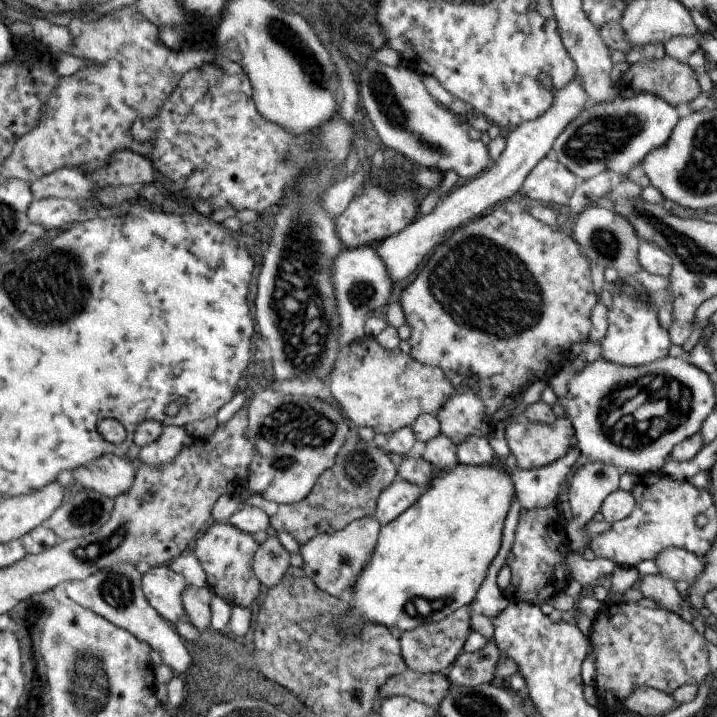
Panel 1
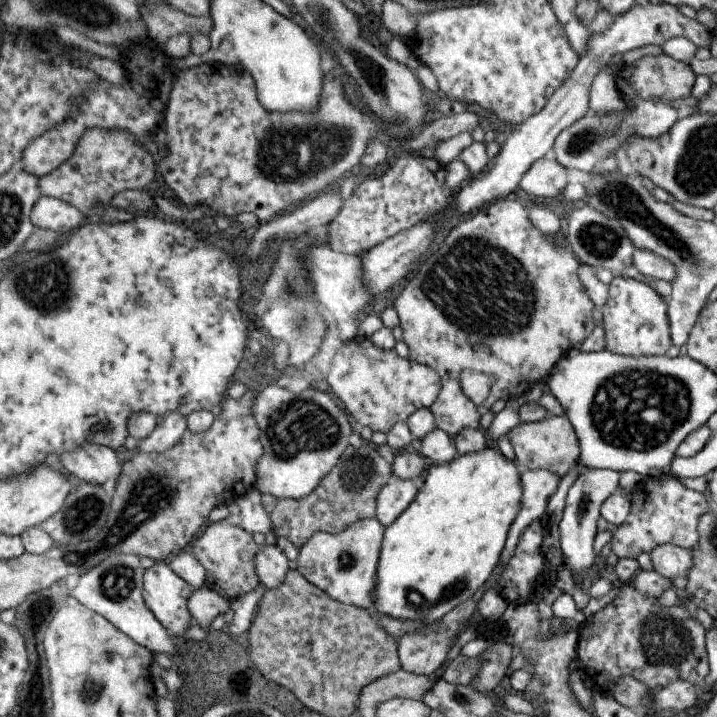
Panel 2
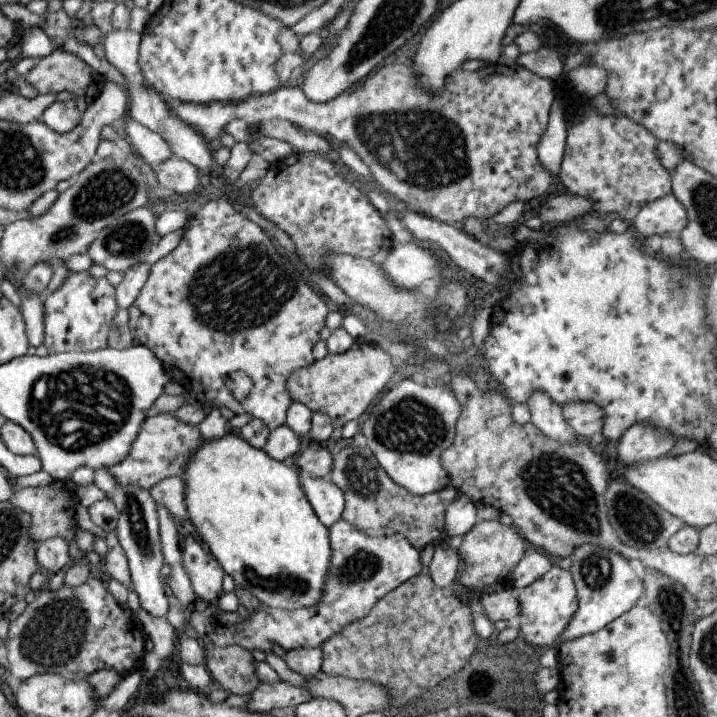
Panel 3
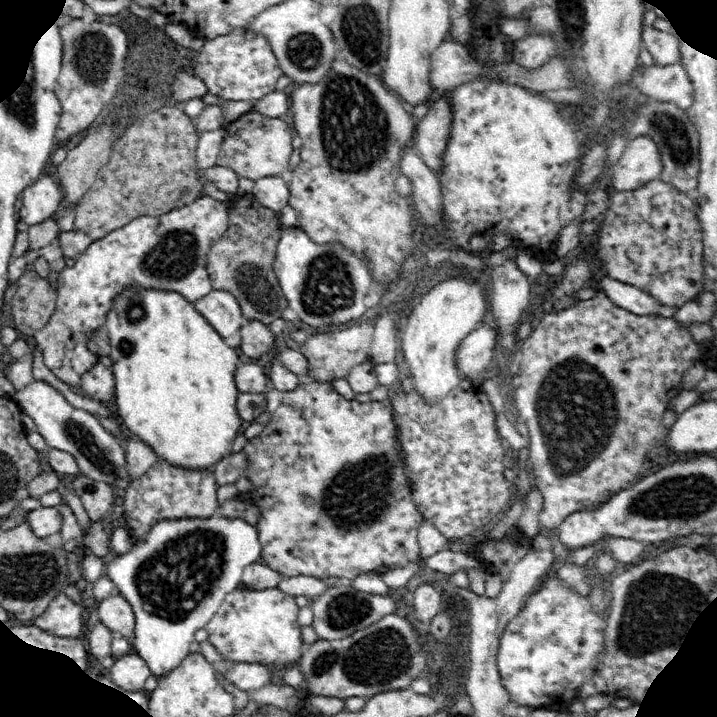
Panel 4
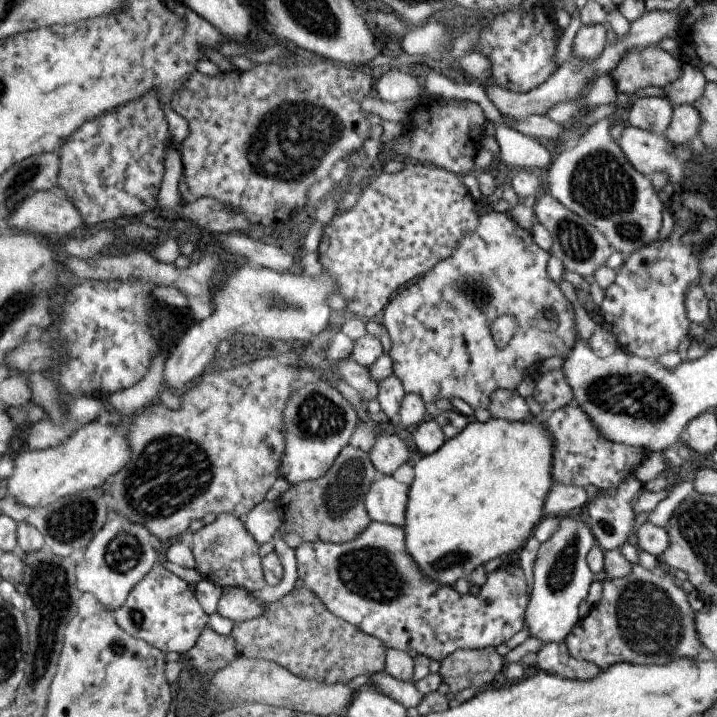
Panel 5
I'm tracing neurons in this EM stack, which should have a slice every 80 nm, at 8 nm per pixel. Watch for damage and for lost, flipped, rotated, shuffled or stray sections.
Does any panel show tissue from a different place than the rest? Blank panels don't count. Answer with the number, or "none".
none

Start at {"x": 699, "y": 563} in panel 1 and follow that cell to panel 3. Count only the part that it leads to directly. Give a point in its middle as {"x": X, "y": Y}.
{"x": 53, "y": 555}

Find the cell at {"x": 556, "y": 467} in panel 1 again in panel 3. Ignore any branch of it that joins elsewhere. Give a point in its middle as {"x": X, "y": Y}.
{"x": 170, "y": 493}

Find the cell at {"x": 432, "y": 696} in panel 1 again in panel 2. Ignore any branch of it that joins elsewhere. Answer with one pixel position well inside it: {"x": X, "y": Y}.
{"x": 398, "y": 685}

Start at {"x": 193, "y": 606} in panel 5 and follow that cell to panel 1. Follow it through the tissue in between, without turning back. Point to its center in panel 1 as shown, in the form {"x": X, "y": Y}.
{"x": 162, "y": 589}

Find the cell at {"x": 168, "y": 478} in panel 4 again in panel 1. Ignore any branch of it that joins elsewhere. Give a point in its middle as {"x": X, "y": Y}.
{"x": 535, "y": 445}

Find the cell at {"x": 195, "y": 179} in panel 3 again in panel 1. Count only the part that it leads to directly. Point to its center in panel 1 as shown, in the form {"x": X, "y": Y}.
{"x": 548, "y": 182}

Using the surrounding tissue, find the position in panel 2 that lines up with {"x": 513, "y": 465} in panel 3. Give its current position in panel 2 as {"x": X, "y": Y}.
{"x": 203, "y": 465}

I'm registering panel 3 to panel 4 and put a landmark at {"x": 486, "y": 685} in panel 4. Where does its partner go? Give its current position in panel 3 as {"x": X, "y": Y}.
{"x": 141, "y": 83}

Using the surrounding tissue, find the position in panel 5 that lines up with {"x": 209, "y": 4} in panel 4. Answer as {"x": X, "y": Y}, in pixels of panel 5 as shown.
{"x": 129, "y": 667}

